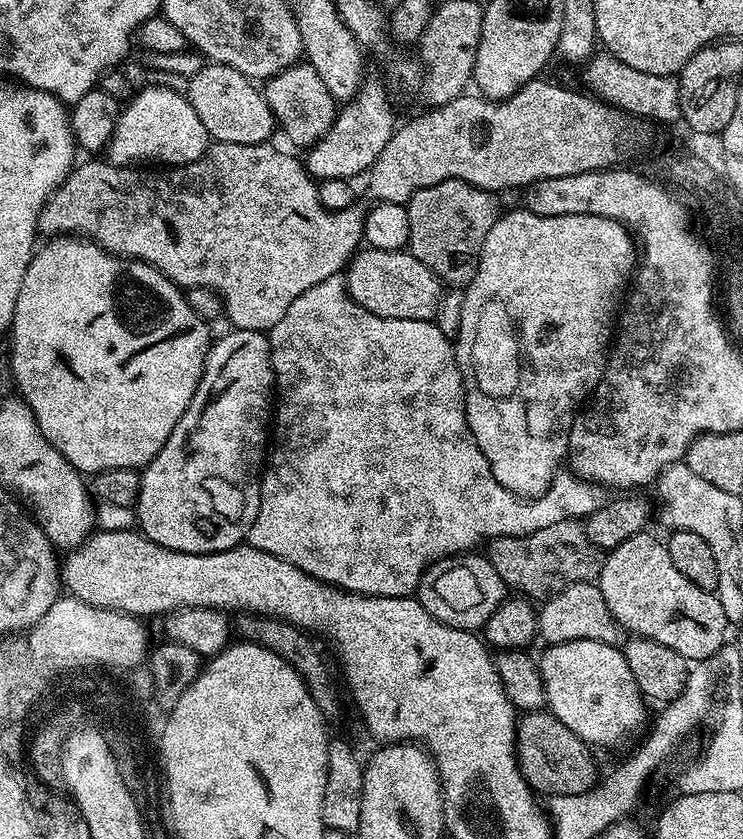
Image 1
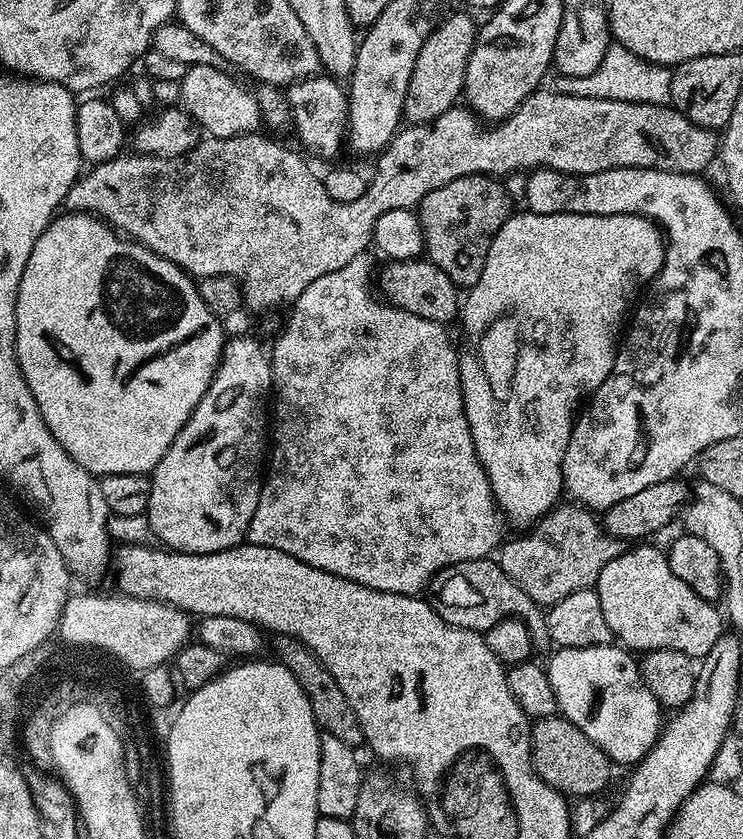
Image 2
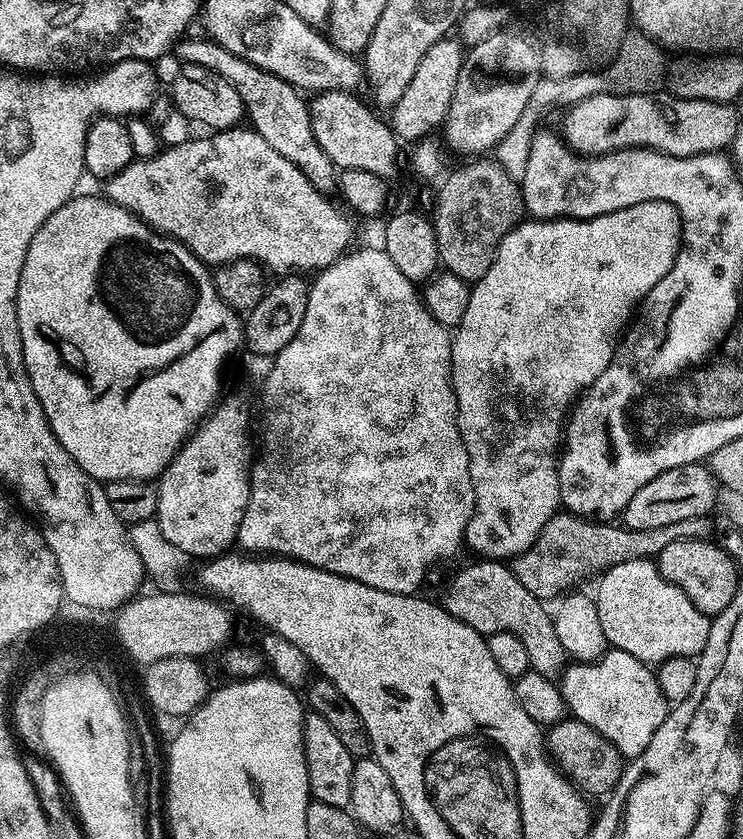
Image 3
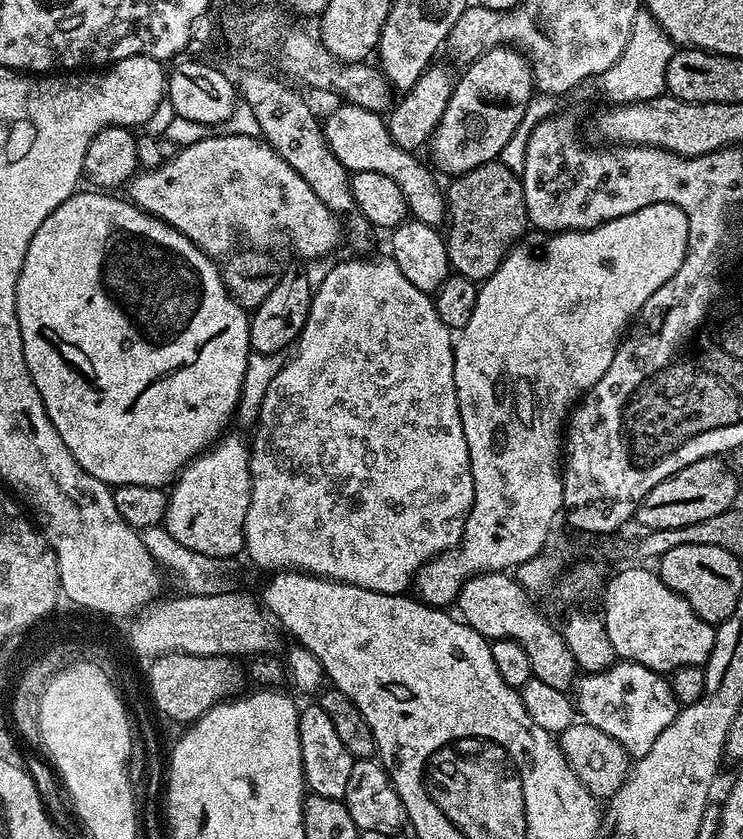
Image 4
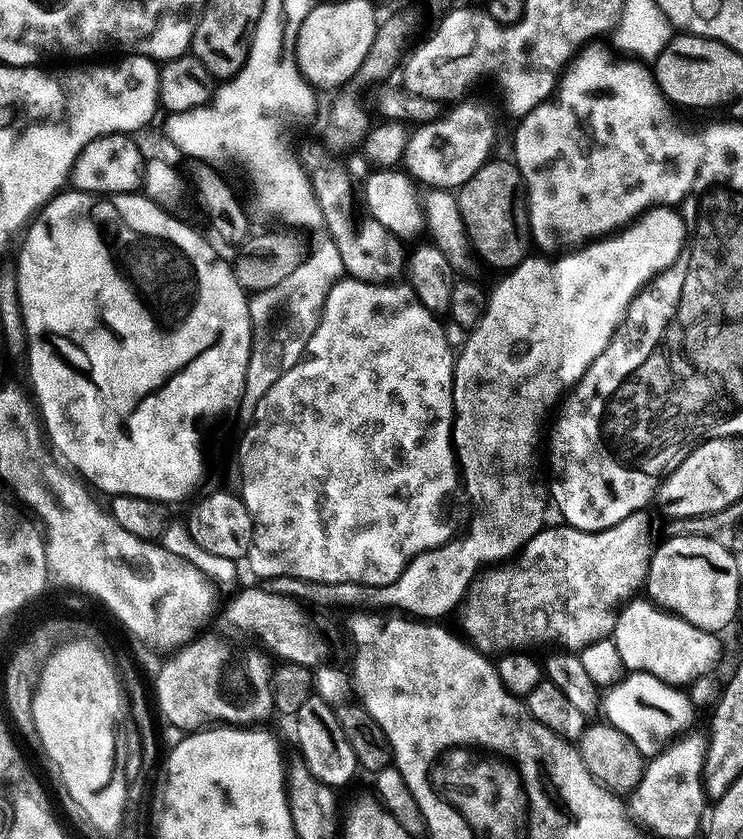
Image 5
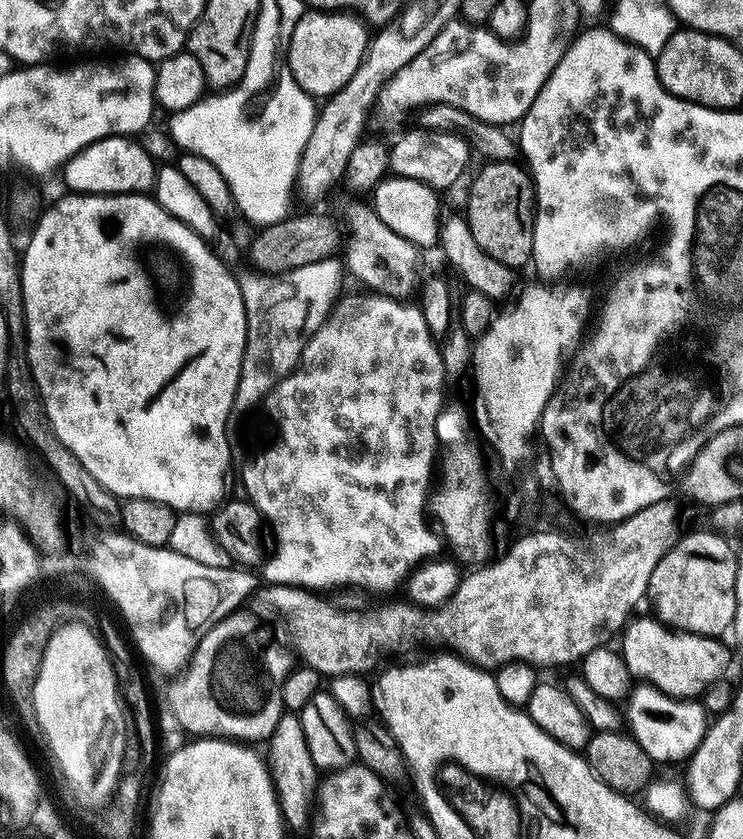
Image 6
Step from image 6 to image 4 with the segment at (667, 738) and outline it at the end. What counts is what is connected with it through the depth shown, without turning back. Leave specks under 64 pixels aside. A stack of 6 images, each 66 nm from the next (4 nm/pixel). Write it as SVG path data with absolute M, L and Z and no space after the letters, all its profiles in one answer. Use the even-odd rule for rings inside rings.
M625 659L613 663L607 672L589 672L581 675L574 685L574 703L583 723L610 734L610 738L617 740L632 758L644 756L646 750L650 750L650 746L654 746L658 734L662 734L662 730L666 730L666 726L670 726L670 722L674 722L678 711L672 687L661 673Z

